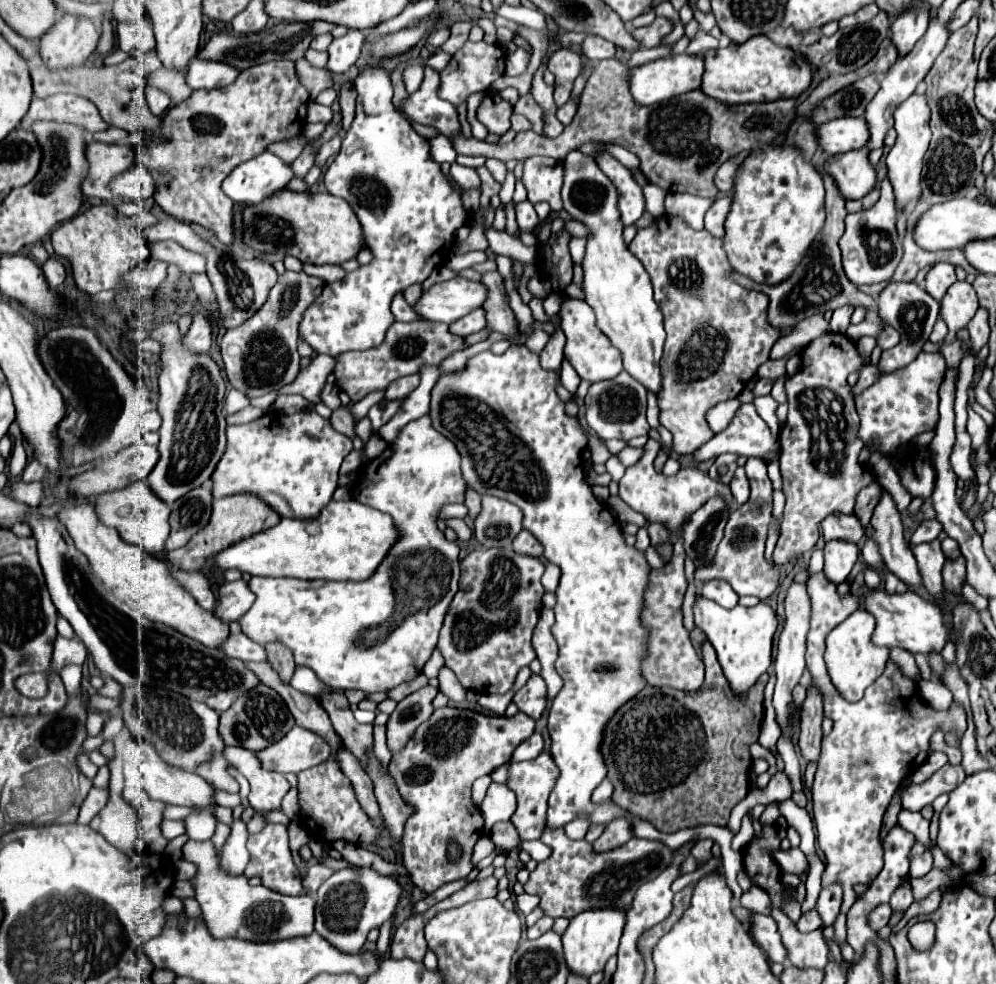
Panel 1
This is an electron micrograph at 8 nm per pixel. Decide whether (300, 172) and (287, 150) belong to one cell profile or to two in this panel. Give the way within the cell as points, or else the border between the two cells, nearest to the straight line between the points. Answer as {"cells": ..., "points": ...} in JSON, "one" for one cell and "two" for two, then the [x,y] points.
{"cells":"two","points":[[290,166],[302,154],[302,151],[304,150],[306,143],[310,142]]}

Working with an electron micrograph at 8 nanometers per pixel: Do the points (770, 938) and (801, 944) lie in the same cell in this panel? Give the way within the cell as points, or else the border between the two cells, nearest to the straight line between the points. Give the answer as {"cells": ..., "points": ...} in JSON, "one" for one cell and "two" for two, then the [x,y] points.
{"cells":"two","points":[[771,915],[772,919],[776,922],[778,933],[780,933],[781,935],[782,943],[785,945],[785,948],[787,949],[788,963]]}

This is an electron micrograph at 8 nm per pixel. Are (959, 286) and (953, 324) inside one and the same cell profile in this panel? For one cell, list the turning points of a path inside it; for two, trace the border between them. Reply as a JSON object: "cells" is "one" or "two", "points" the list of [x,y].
{"cells":"one","points":[[950,305]]}

